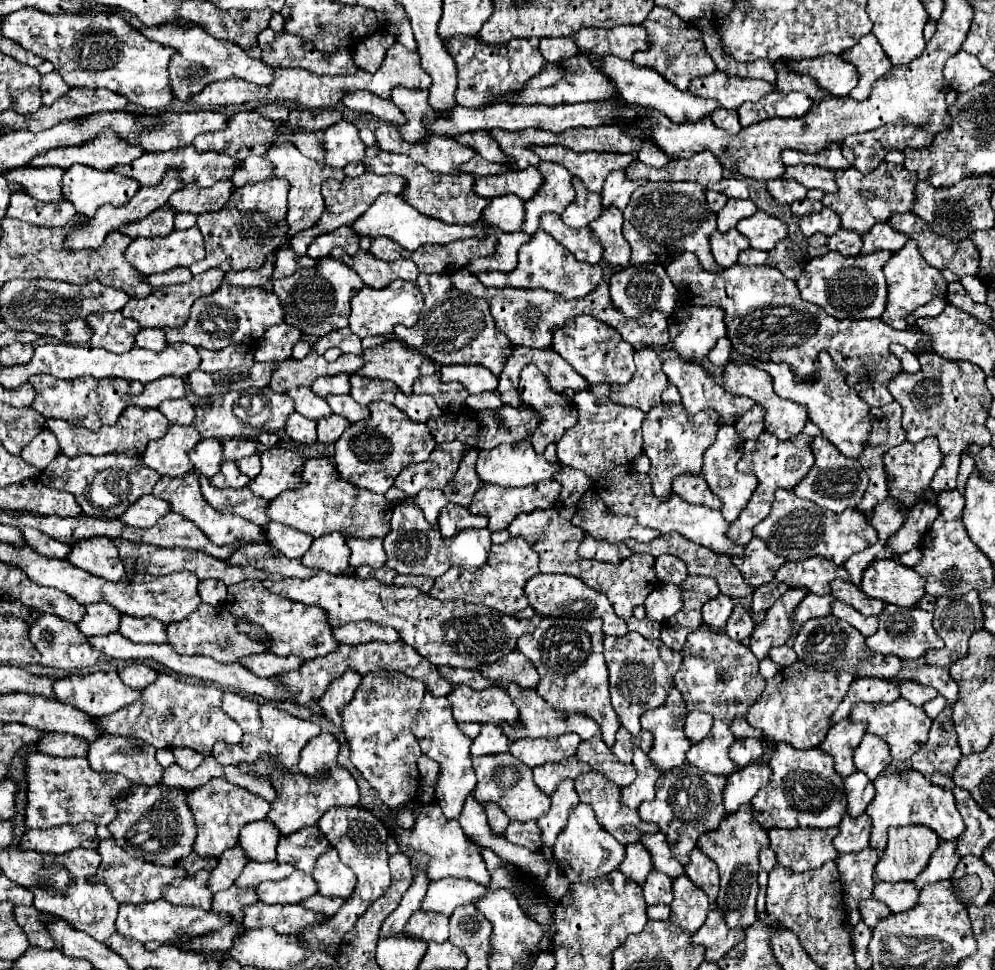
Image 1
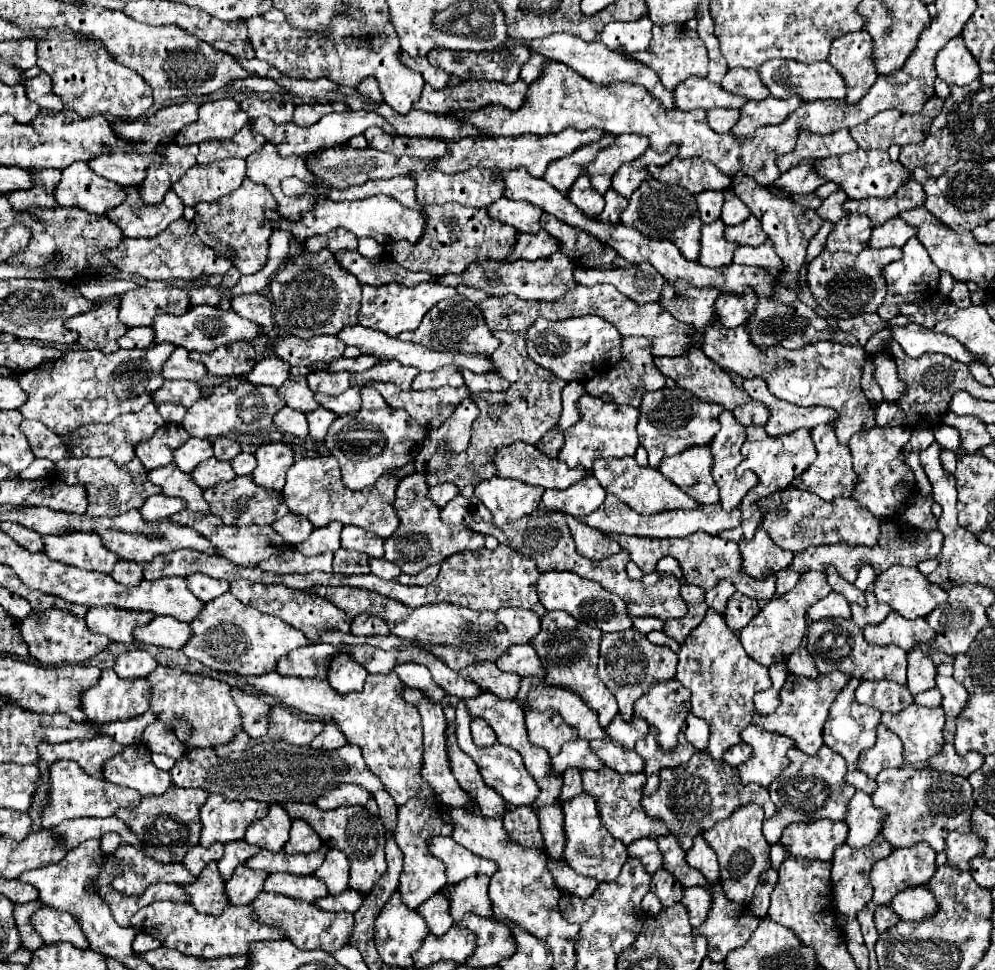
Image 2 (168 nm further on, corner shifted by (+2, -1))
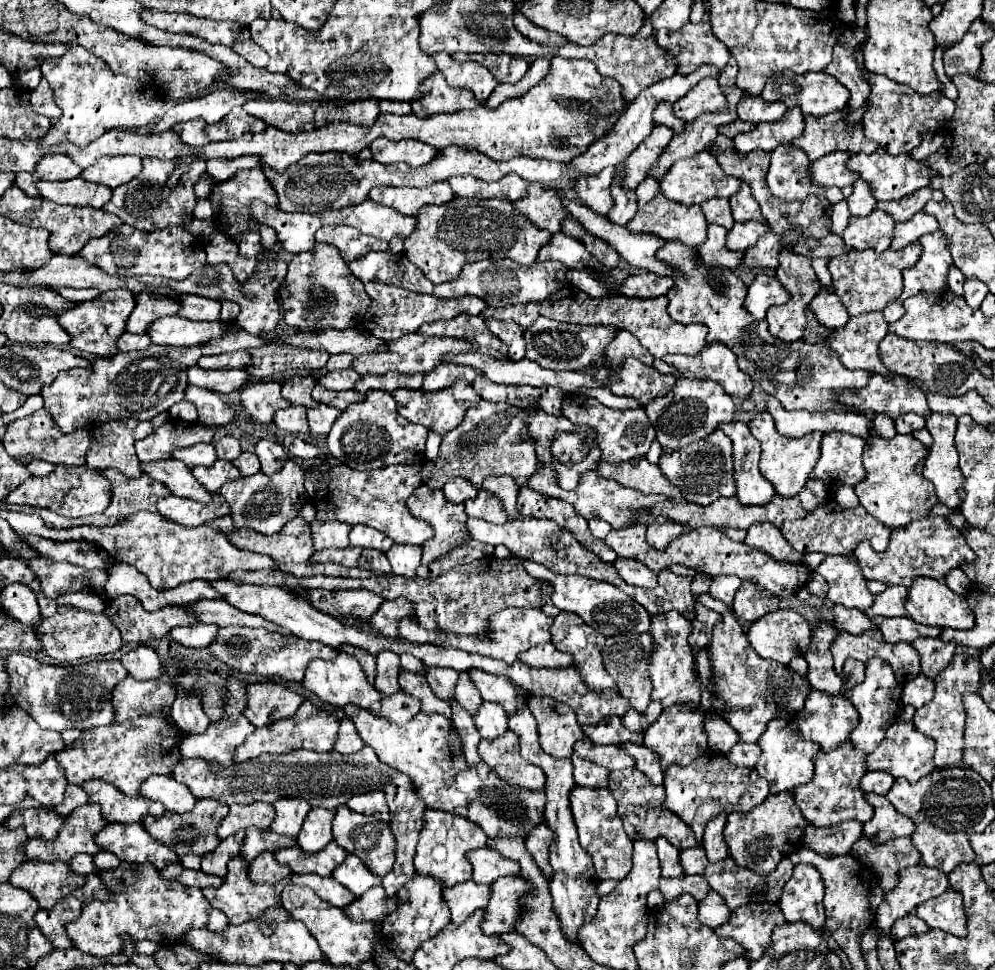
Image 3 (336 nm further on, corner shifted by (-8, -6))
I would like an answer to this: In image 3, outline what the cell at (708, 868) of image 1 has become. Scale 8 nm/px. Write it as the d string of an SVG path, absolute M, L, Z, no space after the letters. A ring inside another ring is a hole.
M713 818L713 822L709 822L709 826L705 828L703 848L707 852L709 862L721 862L727 858L725 840L723 840L723 826L725 826L725 818Z

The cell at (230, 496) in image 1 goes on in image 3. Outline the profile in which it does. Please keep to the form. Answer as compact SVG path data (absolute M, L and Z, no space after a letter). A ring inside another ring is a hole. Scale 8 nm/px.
M289 462L281 470L281 474L273 474L273 478L265 474L255 474L249 478L237 478L233 482L225 482L219 490L219 496L229 504L233 528L247 528L261 534L275 534L279 532L287 522L291 522L295 516L299 516L299 510L305 504L305 486L303 486L303 470Z

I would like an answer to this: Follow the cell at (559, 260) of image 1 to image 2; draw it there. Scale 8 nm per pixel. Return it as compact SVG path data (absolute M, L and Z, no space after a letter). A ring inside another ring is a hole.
M559 251L545 259L537 261L483 261L475 265L467 265L467 269L459 275L443 275L435 279L439 285L469 285L475 289L485 291L487 295L507 295L515 293L519 299L525 301L555 301L563 297L569 289L577 287L573 279L573 263Z

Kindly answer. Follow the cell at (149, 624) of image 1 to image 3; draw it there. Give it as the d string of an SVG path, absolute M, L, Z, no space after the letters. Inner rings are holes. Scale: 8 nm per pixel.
M185 626L185 628L173 628L169 630L169 640L179 642L185 648L207 648L209 642L213 642L215 634L217 634L217 626Z

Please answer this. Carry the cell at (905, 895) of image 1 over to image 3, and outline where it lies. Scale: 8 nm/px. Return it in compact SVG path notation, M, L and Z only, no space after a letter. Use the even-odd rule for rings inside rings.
M945 890L935 900L927 900L915 908L915 916L919 916L929 928L937 928L955 936L965 936L965 912L961 894L953 890Z

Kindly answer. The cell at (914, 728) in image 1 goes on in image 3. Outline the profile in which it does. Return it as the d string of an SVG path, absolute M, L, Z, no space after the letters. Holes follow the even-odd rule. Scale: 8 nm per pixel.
M955 654L953 662L935 678L935 700L919 708L913 718L915 730L935 740L935 754L933 764L935 768L951 768L961 762L963 750L963 728L965 728L965 710L963 710L963 694L965 692L979 692L979 662L971 656Z

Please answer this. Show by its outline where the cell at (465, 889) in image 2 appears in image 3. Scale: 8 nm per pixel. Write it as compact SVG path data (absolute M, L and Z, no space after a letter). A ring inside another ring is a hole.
M503 876L491 884L491 898L483 910L481 930L485 934L513 932L519 914L519 900L529 894L531 886L519 876Z

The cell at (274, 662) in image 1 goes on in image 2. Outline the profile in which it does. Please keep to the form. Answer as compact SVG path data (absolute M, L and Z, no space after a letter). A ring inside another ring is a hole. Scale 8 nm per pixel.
M327 643L299 647L279 659L277 671L279 675L299 677L299 679L303 677L327 679L327 669L331 667L331 659L335 653L337 653L337 647Z

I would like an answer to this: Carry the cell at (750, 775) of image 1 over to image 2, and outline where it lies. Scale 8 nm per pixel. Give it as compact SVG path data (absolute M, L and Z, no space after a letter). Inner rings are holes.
M753 723L741 731L741 739L753 749L751 761L745 761L743 765L739 765L741 781L745 785L757 783L757 785L769 787L773 779L789 765L787 751L795 747L795 741L789 741L789 737L765 731L763 727Z

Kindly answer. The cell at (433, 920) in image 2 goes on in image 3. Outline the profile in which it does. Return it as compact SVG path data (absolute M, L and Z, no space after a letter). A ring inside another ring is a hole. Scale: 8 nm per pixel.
M463 882L461 886L453 886L453 890L443 890L443 898L451 910L451 924L459 926L477 908L485 908L485 902L489 902L489 886Z

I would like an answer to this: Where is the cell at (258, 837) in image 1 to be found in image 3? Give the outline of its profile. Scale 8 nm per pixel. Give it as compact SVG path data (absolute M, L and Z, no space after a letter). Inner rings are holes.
M281 800L275 802L275 820L271 824L271 832L289 836L289 838L297 838L297 834L301 832L303 820L307 816L307 812L311 810L309 802L305 800Z

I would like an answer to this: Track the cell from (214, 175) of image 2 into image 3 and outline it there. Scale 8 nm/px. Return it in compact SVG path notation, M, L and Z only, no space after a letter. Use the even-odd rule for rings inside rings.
M201 174L201 176L199 176L199 180L195 182L193 190L195 190L197 198L209 198L209 192L213 190L213 186L215 186L215 184L217 184L217 182L215 182L209 174Z

